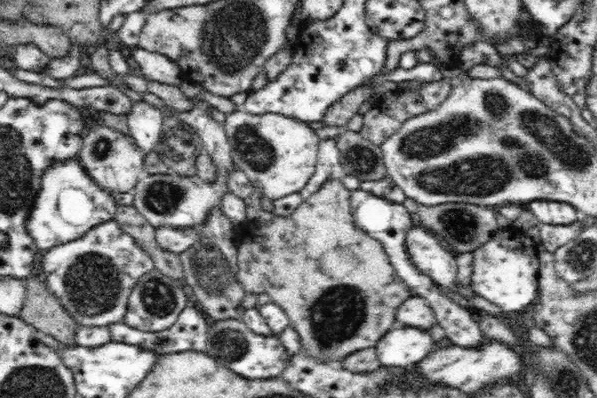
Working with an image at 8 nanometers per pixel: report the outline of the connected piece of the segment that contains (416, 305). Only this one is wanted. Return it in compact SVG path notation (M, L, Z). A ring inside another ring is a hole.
M409 296L397 310L396 325L429 330L437 325L437 320L423 297Z

